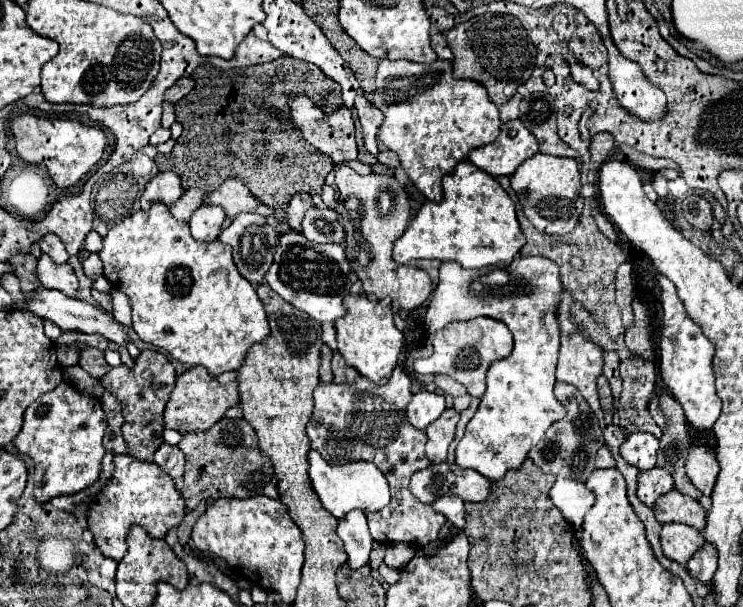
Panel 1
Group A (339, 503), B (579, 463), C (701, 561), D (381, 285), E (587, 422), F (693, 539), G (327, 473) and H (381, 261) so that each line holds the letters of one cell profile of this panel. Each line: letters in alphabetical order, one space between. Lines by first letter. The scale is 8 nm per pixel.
A G
B E
C
D H
F

